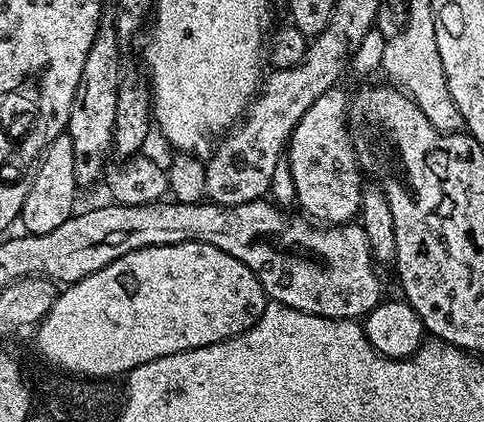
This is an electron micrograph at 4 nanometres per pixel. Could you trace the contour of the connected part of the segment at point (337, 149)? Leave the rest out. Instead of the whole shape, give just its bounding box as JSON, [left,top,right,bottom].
[287,87,363,227]

